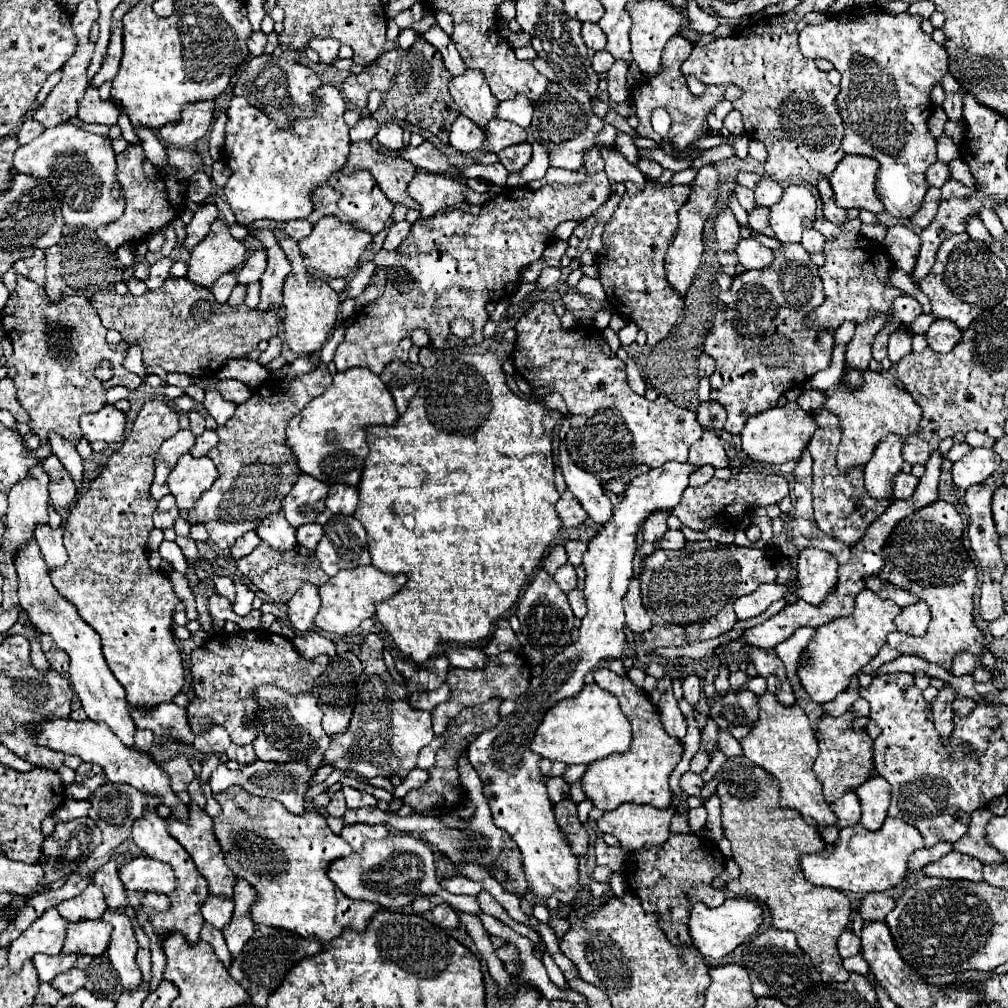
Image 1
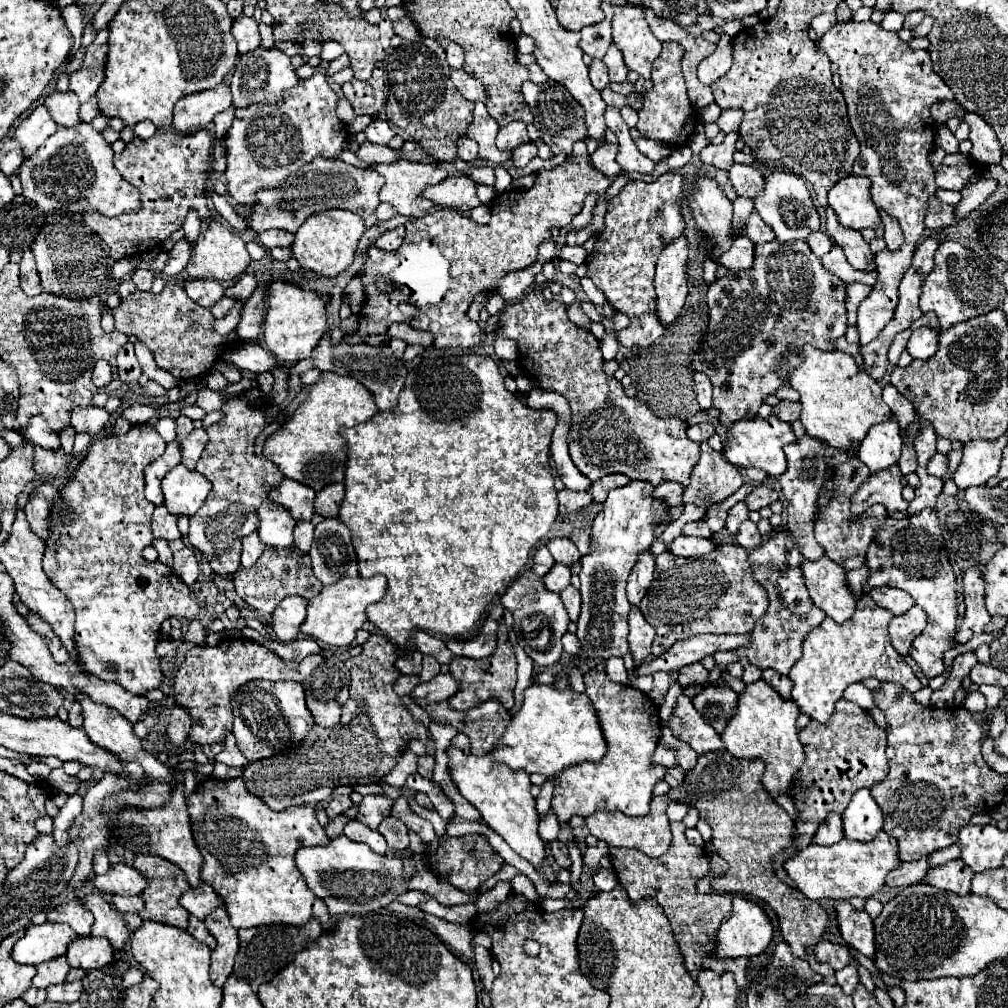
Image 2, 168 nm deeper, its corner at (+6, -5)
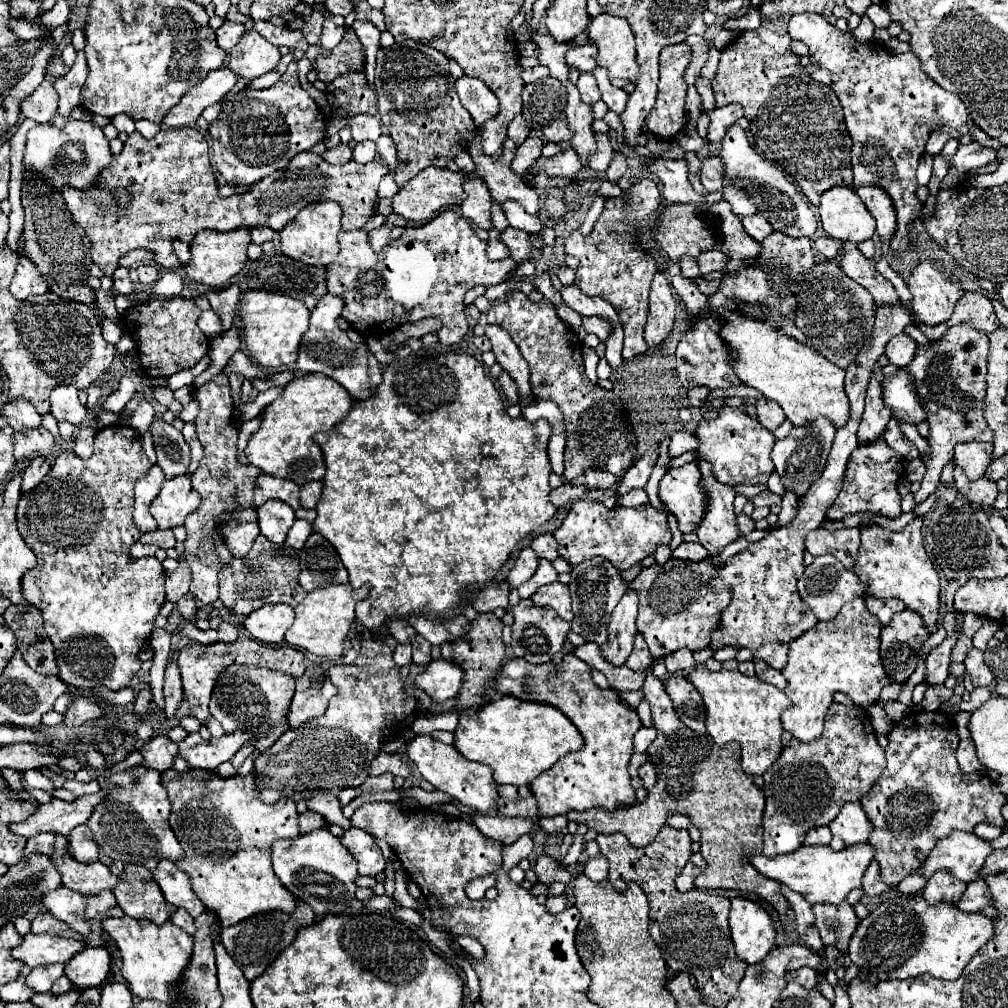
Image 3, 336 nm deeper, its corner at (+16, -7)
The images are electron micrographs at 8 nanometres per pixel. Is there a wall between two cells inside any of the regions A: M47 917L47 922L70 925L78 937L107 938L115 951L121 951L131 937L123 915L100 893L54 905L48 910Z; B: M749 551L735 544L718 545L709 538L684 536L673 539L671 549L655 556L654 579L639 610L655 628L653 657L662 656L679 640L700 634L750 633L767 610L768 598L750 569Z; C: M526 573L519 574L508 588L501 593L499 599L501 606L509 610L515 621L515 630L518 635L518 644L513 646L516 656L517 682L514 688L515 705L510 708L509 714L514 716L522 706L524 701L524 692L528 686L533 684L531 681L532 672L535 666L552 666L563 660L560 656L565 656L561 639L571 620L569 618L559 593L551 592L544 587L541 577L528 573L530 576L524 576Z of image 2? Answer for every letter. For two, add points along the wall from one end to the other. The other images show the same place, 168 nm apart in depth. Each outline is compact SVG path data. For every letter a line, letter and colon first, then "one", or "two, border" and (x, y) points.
A: two, border (79, 900), (93, 918), (89, 932), (90, 935)
B: two, border (717, 547), (703, 555), (689, 557), (678, 556), (670, 550)
C: two, border (518, 643), (531, 659), (534, 666)

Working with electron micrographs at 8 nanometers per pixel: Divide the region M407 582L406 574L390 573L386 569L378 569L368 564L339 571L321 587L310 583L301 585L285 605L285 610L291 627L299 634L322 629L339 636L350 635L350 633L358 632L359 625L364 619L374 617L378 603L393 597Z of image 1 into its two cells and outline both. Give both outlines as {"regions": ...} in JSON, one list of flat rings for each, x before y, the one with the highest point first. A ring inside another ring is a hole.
{"regions":[[[371,564,339,571,330,577,325,585,319,587,321,605,314,617,315,629,336,633,339,636,358,632,359,625,364,619,374,617,376,605,393,597,407,582,406,574,390,573]],[[310,583,301,585,285,605,291,627,299,634,314,631,314,617,321,605,319,587]]]}

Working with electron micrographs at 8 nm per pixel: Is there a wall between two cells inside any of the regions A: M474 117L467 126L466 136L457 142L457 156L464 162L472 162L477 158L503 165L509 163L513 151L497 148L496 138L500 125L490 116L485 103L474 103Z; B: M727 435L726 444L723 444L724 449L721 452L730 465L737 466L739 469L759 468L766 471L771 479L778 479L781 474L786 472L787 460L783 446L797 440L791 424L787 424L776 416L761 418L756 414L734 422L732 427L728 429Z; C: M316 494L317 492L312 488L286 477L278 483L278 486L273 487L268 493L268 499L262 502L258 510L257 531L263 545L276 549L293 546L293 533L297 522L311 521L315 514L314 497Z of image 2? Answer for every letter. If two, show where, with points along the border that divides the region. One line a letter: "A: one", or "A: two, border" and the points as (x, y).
A: two, border (466, 136), (475, 141), (477, 157)
B: one
C: two, border (268, 499), (281, 504), (297, 521)

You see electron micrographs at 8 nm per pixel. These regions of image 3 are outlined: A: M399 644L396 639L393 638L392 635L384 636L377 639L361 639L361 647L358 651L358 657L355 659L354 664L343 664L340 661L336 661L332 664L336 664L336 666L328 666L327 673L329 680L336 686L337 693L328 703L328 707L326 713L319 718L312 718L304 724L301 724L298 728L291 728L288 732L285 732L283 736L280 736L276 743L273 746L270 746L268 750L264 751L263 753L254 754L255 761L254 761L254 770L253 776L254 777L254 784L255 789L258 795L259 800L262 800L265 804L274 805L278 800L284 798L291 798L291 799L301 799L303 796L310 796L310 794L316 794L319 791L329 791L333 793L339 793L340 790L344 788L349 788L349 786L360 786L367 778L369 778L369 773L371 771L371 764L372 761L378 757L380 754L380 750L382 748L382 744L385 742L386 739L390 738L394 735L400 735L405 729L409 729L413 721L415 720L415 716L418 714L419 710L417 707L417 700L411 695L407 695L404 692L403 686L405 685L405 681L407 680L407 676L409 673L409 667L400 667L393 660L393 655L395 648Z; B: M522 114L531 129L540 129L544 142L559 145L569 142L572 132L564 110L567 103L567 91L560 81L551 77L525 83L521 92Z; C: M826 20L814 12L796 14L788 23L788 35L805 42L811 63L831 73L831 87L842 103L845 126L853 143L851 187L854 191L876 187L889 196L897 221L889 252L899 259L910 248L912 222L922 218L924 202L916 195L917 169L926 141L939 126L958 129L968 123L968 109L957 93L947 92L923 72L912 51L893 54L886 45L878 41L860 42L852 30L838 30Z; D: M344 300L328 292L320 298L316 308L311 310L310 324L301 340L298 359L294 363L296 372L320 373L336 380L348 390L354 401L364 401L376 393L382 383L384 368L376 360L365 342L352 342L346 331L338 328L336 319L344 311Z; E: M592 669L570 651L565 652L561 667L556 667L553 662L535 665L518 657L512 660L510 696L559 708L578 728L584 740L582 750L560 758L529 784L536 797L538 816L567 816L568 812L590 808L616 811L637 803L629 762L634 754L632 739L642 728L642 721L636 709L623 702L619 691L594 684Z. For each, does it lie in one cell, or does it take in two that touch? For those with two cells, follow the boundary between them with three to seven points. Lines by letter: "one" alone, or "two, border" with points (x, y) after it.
A: one
B: one
C: one
D: one
E: one

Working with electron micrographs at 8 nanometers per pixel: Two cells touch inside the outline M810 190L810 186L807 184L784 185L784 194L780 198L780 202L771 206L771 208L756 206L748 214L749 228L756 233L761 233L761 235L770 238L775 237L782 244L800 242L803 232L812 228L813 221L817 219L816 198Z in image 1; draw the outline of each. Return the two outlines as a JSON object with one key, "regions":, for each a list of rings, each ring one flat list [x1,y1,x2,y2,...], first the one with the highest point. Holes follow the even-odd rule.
{"regions":[[[807,184,784,185,780,202,770,208,770,228,775,239,783,243,798,243,803,232,812,228,816,218,816,198]],[[756,206,750,214,748,214,749,228,756,233,761,233,761,235,766,235,767,237,774,238,775,234,773,229,770,228,770,208]]]}

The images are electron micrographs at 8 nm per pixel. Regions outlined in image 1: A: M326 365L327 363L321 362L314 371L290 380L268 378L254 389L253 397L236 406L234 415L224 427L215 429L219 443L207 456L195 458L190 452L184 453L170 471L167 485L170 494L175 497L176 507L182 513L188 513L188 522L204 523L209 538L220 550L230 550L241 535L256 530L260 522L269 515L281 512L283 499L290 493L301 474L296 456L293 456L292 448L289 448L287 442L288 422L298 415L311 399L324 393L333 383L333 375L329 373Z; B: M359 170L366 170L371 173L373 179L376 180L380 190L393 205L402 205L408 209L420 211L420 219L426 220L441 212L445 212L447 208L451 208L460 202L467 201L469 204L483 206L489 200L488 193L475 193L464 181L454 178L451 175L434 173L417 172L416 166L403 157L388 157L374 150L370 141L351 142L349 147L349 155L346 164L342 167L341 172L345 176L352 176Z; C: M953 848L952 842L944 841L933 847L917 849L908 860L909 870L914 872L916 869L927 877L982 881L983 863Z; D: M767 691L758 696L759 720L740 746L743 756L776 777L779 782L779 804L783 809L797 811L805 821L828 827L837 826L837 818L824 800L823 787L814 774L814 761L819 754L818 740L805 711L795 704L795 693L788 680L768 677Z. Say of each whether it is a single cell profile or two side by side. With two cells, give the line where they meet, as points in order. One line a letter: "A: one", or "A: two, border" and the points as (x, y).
A: two, border (207, 455), (218, 473), (215, 480), (195, 501), (189, 512)
B: two, border (416, 171), (405, 191), (419, 205), (419, 209)
C: two, border (953, 850), (950, 850), (938, 860), (928, 862), (920, 871)
D: two, border (767, 690), (785, 706), (794, 704)

